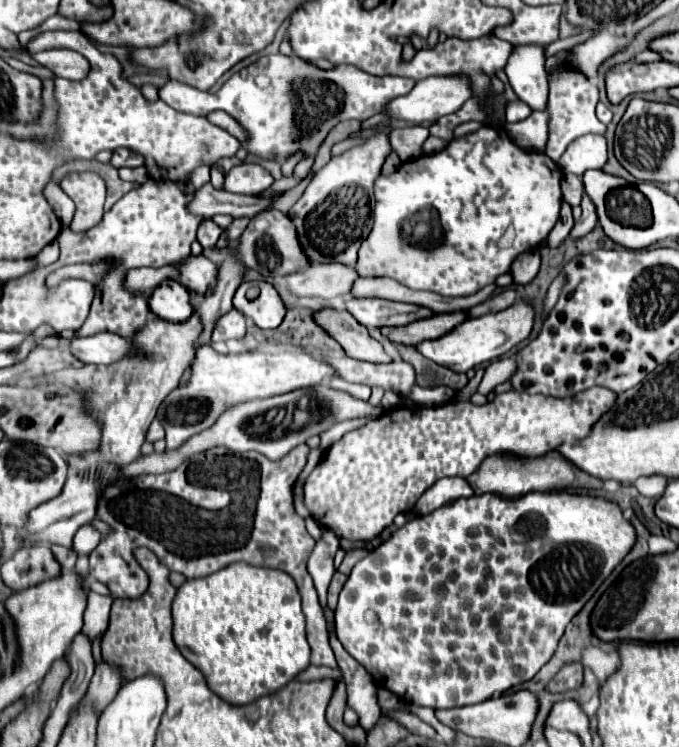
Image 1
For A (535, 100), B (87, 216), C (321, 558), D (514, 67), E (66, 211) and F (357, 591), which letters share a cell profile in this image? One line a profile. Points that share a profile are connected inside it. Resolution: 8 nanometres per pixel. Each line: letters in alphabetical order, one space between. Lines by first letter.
A D
B
C
E
F

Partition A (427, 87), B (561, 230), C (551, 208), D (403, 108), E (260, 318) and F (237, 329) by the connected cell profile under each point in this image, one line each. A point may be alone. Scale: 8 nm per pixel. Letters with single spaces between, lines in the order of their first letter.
A D
B
C
E
F

